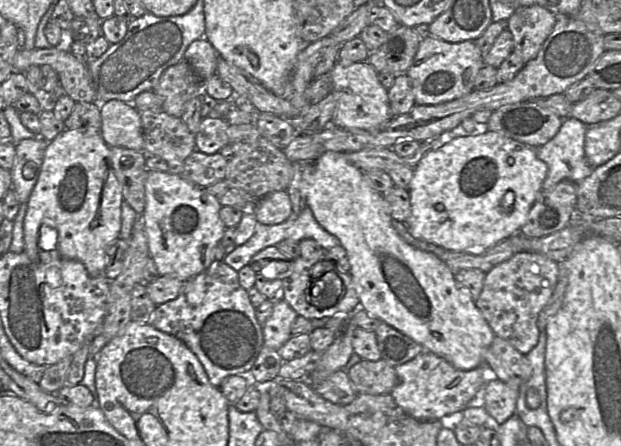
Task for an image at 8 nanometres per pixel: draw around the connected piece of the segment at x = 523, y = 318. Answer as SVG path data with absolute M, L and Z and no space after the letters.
M529 251L515 254L510 259L493 267L485 275L482 292L475 304L495 336L506 340L521 354L528 354L538 343L540 334L537 323L538 317L553 294L558 273L558 263L543 254Z

